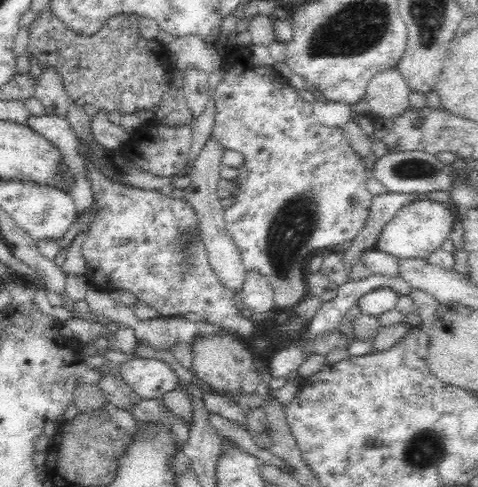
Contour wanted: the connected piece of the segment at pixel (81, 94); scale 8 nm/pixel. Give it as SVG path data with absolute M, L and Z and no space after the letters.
M44 9L39 12L39 15L29 24L29 39L28 46L26 47L25 55L32 60L36 58L40 66L44 69L46 66L51 66L62 79L65 91L69 96L71 102L75 102L78 106L83 107L85 104L91 104L98 111L112 112L112 110L118 110L120 114L134 114L139 110L155 110L160 104L162 97L168 92L168 89L172 86L173 70L171 66L170 52L167 47L162 44L162 42L156 39L148 40L144 38L138 32L138 16L134 14L120 13L116 14L115 17L109 18L104 26L96 31L96 34L91 34L90 36L78 35L72 32L57 16L52 14L52 11Z

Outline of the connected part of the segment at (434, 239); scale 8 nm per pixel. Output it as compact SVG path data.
M418 199L405 204L386 223L379 234L374 248L401 258L427 258L448 238L452 226L458 218L462 219L458 205L454 201L442 203L426 199Z

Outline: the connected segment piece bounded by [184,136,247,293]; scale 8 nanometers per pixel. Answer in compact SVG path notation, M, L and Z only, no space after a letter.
M210 136L199 155L194 161L194 166L189 172L190 184L184 189L184 199L188 201L197 214L197 221L200 230L200 240L205 244L208 253L210 266L213 268L214 274L220 279L220 282L226 289L240 293L242 284L244 284L246 270L242 264L240 251L236 248L236 244L232 241L232 237L228 234L225 227L224 211L226 208L220 204L221 199L216 193L216 185L220 179L219 172L222 168L222 156L224 148Z

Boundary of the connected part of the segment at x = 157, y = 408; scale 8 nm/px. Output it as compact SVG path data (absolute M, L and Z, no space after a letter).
M154 398L142 399L140 402L136 402L136 404L127 411L138 422L147 423L152 421L170 427L170 429L176 433L176 442L178 442L179 445L186 442L190 426L187 426L187 424L185 424L183 420L180 420L175 414L170 413L161 400Z

